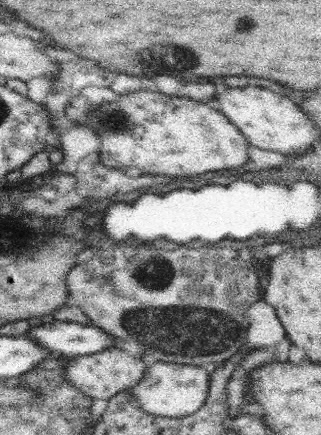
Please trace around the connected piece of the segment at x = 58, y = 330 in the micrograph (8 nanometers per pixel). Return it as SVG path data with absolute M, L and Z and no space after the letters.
M55 321L30 327L26 335L53 354L76 357L114 347L112 334L96 325Z

